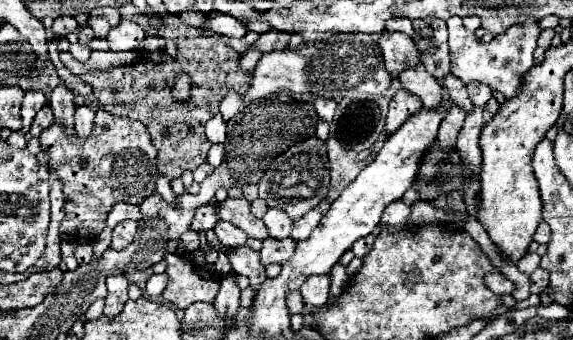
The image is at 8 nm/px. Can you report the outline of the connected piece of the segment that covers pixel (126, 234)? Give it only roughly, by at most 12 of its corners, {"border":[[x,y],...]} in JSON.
{"border":[[137,221],[113,229],[111,249],[125,249],[137,231]]}

